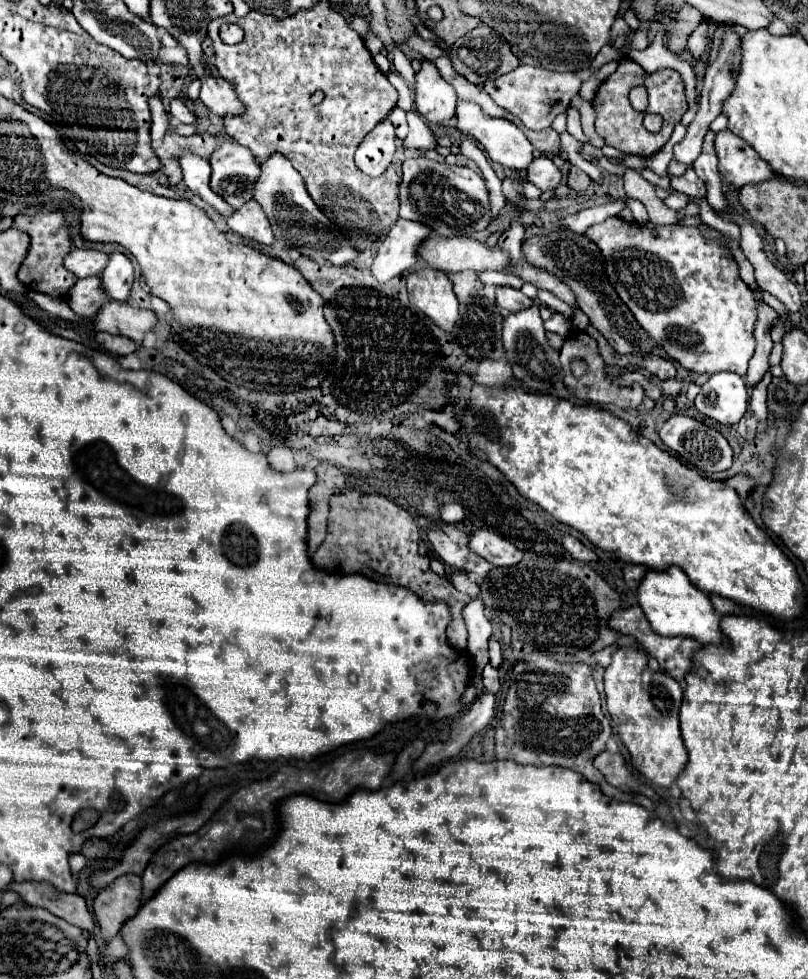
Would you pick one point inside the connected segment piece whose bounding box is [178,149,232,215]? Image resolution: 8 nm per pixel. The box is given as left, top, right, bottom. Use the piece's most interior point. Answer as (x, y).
(196, 171)

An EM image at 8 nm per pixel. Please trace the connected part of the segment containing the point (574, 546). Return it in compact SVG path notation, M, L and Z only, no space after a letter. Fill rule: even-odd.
M564 535L562 545L564 545L564 549L570 553L570 557L572 557L574 561L580 561L580 563L596 561L596 553L590 551L580 539L576 539L576 537L572 537L572 535Z

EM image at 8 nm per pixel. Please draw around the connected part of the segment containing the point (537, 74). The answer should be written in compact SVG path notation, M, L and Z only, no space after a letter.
M520 65L512 73L486 81L484 89L486 93L490 93L496 105L514 113L528 129L540 131L540 129L550 127L550 123L554 121L558 113L568 109L570 99L580 91L580 83L582 79L574 73L556 73L556 71L546 71L542 67Z

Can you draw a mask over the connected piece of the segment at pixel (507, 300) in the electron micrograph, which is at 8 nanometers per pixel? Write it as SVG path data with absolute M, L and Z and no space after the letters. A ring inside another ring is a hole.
M508 285L496 287L496 297L498 297L498 305L504 307L506 311L518 311L518 309L534 305L534 301L530 297L526 297L522 291L512 289Z

